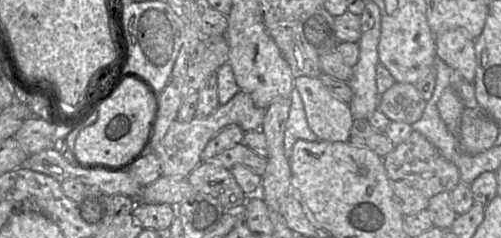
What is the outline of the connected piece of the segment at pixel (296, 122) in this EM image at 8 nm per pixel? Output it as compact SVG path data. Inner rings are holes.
M295 88L292 91L290 100L291 106L284 137L285 155L288 159L291 156L293 145L298 140L320 141L308 125L303 101Z

